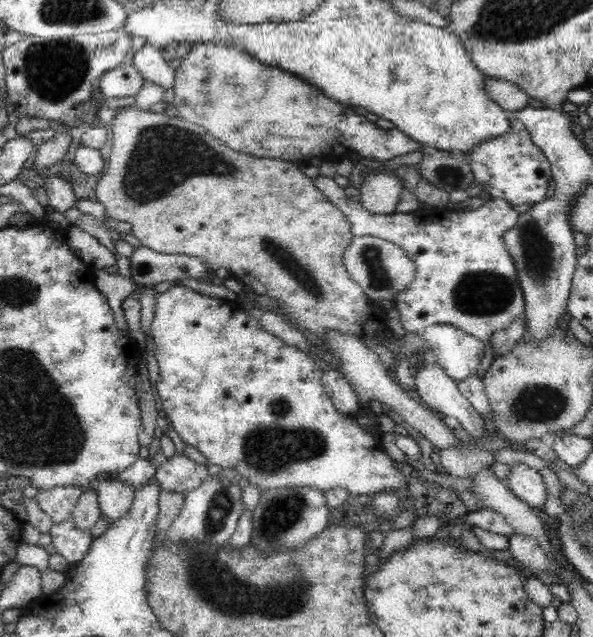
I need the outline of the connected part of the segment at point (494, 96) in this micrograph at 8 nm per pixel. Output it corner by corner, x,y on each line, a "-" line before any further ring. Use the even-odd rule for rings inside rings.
484,77
485,93
508,114
516,112
522,107
528,106
528,95
513,85
510,81
495,79
493,77

